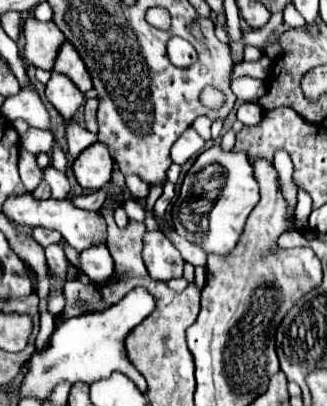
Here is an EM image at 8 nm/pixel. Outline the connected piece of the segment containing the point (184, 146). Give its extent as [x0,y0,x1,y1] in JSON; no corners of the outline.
[172,127,206,165]

